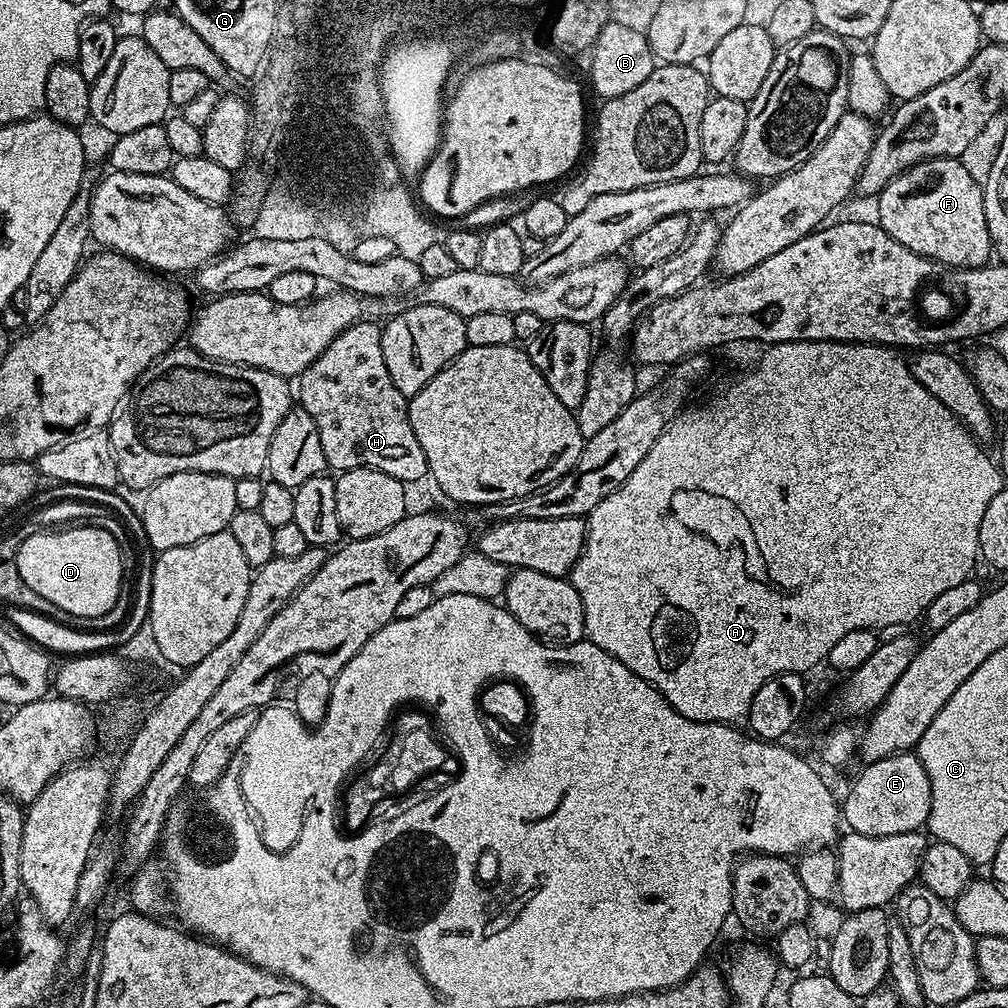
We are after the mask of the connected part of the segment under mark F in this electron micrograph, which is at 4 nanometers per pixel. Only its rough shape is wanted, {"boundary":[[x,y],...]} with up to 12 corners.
{"boundary":[[954,156],[895,176],[880,228],[949,268],[994,256],[984,189]]}

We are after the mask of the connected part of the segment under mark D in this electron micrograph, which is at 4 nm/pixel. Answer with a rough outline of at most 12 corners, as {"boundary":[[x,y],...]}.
{"boundary":[[91,526],[25,535],[22,582],[66,614],[122,599],[126,563]]}

